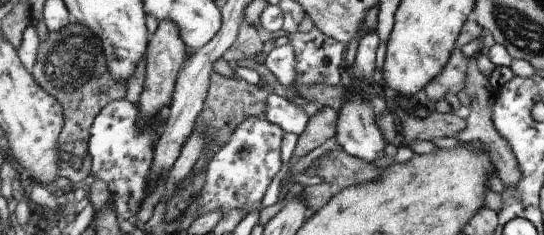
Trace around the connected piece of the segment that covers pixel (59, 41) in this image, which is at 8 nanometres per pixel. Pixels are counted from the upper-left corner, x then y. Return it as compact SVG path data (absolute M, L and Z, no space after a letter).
M73 20L64 29L48 30L46 39L40 44L38 59L31 73L62 104L66 122L58 138L58 149L64 155L72 154L81 158L83 176L79 176L79 180L85 180L92 174L88 144L93 123L109 104L127 96L127 83L116 79L108 69L102 38L89 25L77 20Z

